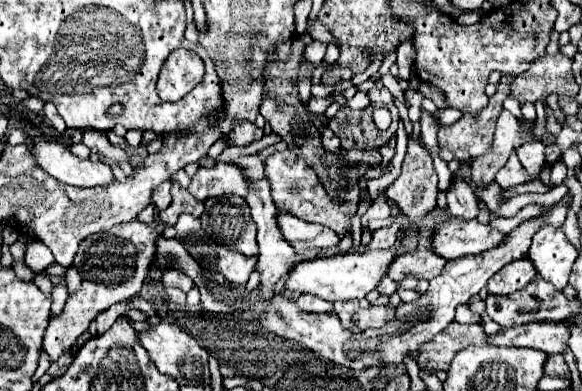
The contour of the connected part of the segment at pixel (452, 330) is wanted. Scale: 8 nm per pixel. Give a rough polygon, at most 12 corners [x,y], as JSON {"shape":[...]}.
{"shape":[[453,321],[419,351],[439,355],[439,369],[451,363],[461,349],[485,345],[479,323]]}

